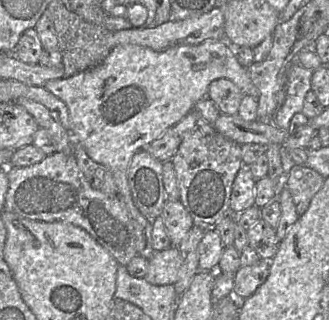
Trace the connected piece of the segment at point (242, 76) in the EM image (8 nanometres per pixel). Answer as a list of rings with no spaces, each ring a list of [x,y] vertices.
[[[210,39],[197,45],[178,45],[164,51],[154,51],[134,44],[121,44],[113,48],[95,67],[68,77],[51,79],[42,85],[66,104],[70,117],[69,132],[74,141],[83,146],[93,161],[111,171],[117,186],[117,196],[132,224],[138,256],[149,260],[155,252],[152,247],[153,221],[146,219],[133,202],[127,179],[127,168],[131,158],[193,111],[195,104],[207,97],[210,83],[221,78],[231,80],[244,95],[255,98],[257,87],[247,68],[238,62],[232,49],[222,39]]]

